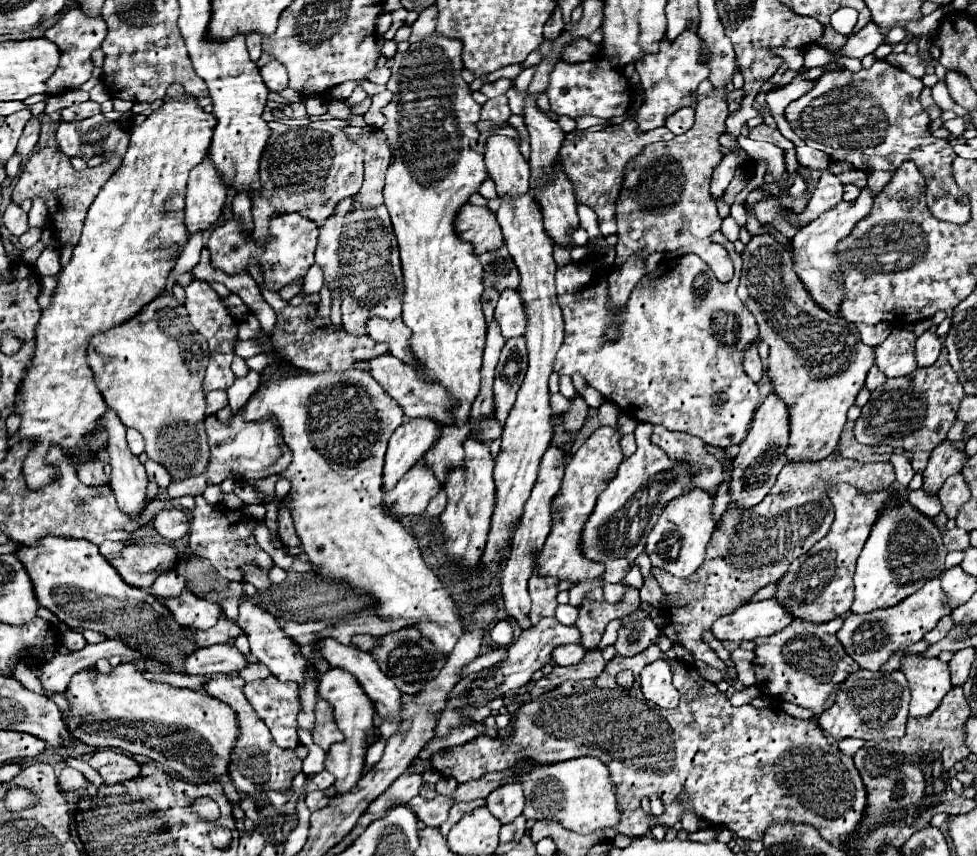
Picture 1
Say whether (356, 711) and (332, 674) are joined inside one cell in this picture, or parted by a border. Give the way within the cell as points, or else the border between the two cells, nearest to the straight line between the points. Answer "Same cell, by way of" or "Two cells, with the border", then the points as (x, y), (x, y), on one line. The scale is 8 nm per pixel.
Same cell, by way of (346, 693)

